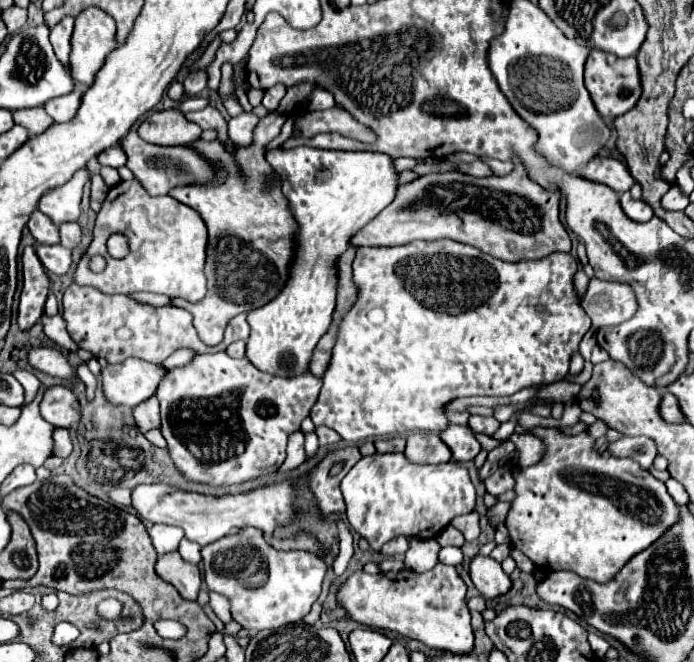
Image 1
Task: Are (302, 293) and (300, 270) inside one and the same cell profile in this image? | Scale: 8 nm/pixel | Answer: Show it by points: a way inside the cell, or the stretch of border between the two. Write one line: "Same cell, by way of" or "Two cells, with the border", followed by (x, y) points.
Same cell, by way of (304, 282)

